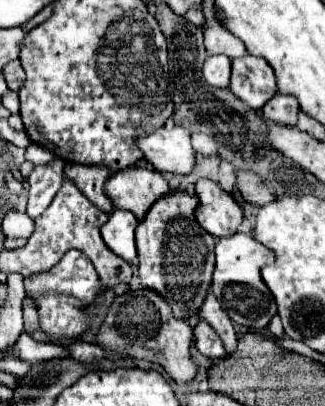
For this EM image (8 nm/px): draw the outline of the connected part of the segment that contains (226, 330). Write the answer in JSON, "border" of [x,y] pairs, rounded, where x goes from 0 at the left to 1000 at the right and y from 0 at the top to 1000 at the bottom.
{"border":[[[643,712],[631,736],[625,736],[625,756],[618,756],[618,786],[637,791],[680,830],[680,840],[698,850],[698,869],[717,869],[723,855],[729,855],[729,825],[723,825],[723,810],[711,800],[711,786],[705,776],[680,761],[674,741],[662,736],[655,717]]]}

